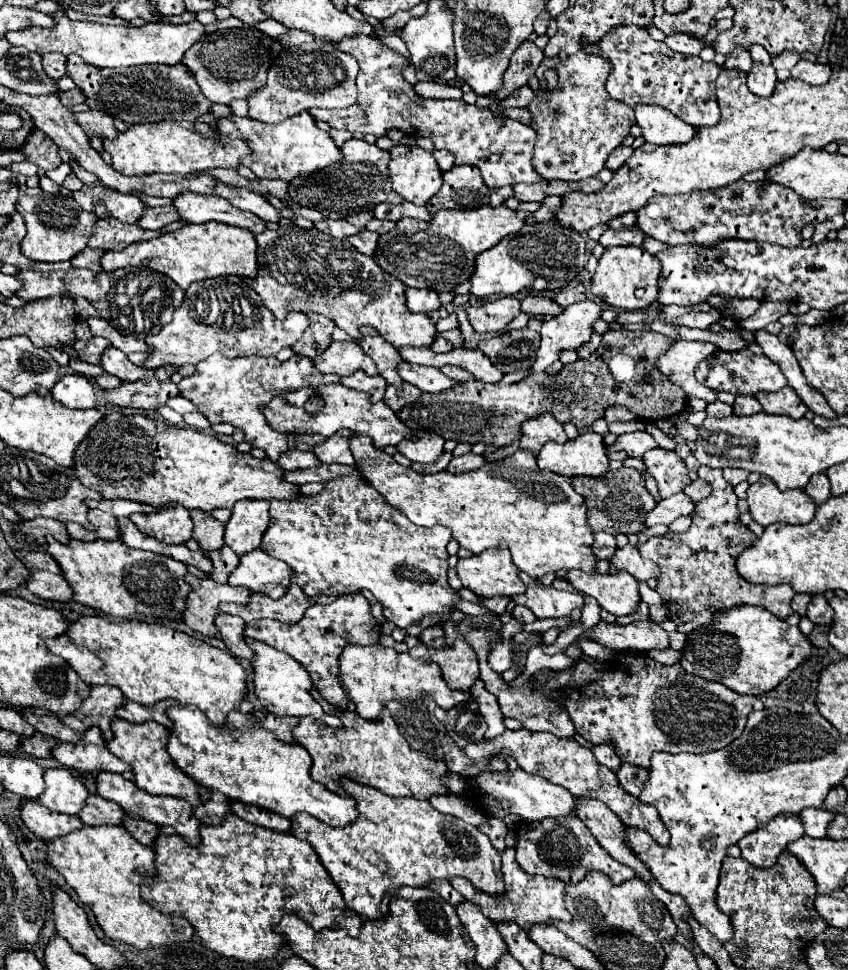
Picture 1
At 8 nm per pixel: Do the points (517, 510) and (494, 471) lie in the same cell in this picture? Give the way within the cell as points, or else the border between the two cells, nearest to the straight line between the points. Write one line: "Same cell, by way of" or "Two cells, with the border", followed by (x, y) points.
Same cell, by way of (520, 508), (513, 479)

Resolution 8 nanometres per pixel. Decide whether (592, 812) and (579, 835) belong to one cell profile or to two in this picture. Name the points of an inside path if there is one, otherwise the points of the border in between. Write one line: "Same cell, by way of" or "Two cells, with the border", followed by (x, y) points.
Two cells, with the border (575, 814), (588, 827), (590, 833), (597, 839), (597, 842), (616, 861), (631, 867), (636, 872), (637, 877)

